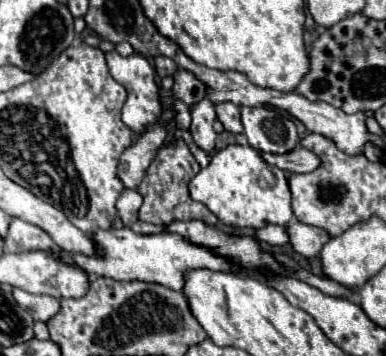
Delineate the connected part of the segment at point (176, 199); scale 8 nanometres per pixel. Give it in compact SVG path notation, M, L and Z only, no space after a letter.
M178 140L174 144L168 144L158 150L158 156L150 164L142 184L138 186L140 194L144 196L144 204L140 208L140 220L152 222L152 224L170 224L176 220L176 208L178 208L178 220L202 220L206 226L216 226L218 218L204 206L190 198L188 194L188 182L200 172L198 162L194 160L192 152L188 150L184 140Z

